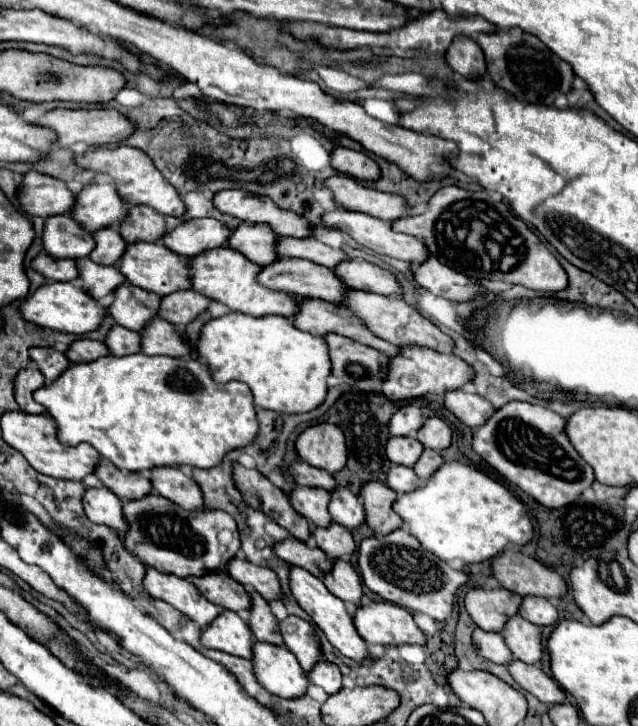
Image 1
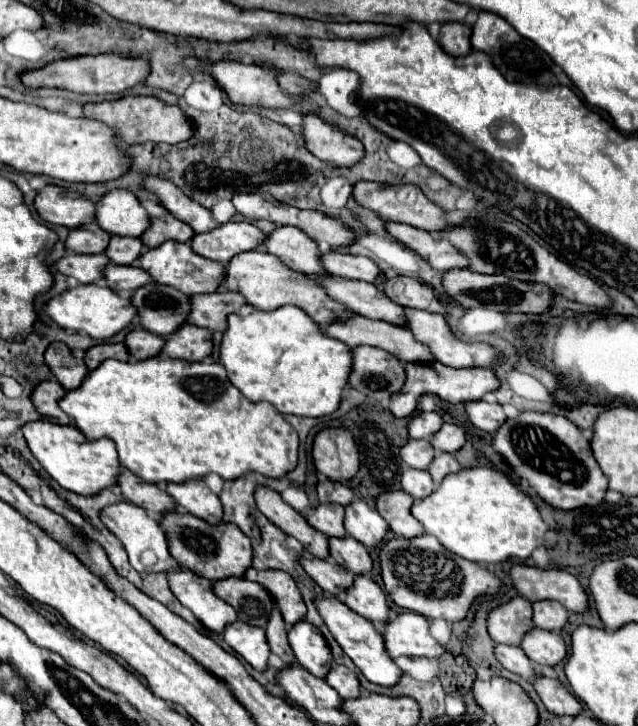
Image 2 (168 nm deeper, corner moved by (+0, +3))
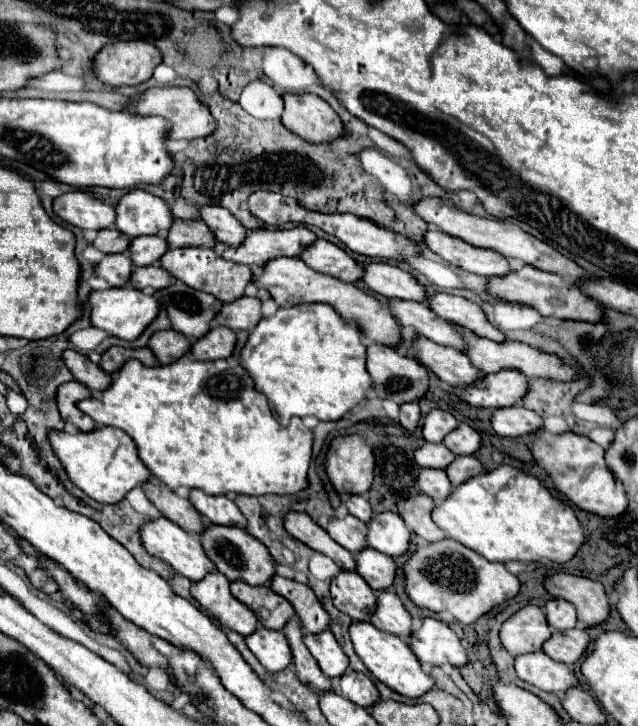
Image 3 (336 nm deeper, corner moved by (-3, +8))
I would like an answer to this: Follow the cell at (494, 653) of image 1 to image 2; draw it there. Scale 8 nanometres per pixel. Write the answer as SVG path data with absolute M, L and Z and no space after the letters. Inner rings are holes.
M495 644L495 658L497 658L497 662L499 662L503 668L507 668L507 670L511 670L511 672L527 678L527 680L531 680L535 674L539 674L539 672L531 666L531 660L521 652L519 646Z

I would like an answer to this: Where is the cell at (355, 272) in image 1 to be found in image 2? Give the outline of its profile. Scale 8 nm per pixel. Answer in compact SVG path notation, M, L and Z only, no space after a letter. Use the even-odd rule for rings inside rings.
M381 274L375 280L375 286L385 292L393 302L407 306L407 308L421 308L427 312L439 312L443 314L443 306L433 296L433 290L427 284L421 284L419 280L407 278L407 276L387 276Z

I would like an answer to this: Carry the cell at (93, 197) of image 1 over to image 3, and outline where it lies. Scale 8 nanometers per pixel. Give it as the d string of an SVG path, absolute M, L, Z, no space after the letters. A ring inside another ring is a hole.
M134 189L122 197L116 207L116 229L130 239L140 235L166 237L174 217L170 207L142 189Z

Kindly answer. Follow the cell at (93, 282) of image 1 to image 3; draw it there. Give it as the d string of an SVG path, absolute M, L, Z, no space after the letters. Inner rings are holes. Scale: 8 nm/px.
M152 265L152 267L136 267L134 273L132 273L132 279L130 279L130 287L134 289L166 289L170 287L172 283L176 283L176 277L170 275L166 269L162 269L160 265Z

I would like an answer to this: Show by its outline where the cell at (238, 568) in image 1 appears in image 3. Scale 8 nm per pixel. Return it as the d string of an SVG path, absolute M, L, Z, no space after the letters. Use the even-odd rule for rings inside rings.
M276 575L270 581L270 587L272 591L286 597L294 605L296 615L300 617L304 629L308 629L310 633L322 633L330 627L330 615L326 613L326 609L322 607L322 603L316 599L314 591L308 585Z

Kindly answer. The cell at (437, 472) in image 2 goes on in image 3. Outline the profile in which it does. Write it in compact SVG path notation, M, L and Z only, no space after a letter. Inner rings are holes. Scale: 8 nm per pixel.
M460 455L460 457L454 459L452 465L448 465L446 473L448 473L452 485L456 487L456 485L462 485L464 481L484 473L484 467L482 467L482 463L476 457L462 457Z

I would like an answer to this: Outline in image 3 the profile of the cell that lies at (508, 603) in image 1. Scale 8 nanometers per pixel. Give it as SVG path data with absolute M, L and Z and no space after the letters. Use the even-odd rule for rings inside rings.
M526 605L518 613L514 613L500 631L502 645L506 651L514 657L522 653L534 653L542 651L544 641L548 641L552 635L546 615L536 605Z

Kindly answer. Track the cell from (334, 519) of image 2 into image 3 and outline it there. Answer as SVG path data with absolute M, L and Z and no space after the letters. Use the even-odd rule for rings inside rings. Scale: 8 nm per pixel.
M348 515L344 519L330 519L330 525L326 531L336 543L340 543L350 553L360 553L362 549L368 547L368 543L366 543L368 525L360 523L360 519L352 517L352 515Z

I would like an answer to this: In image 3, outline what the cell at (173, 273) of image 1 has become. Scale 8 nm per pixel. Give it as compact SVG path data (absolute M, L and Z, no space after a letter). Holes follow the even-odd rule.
M184 247L184 249L170 249L162 259L160 265L172 273L176 279L180 279L182 283L186 283L192 289L200 289L206 291L210 295L214 295L216 299L224 301L224 303L232 303L234 299L240 299L246 295L246 287L252 283L254 275L252 269L248 265L238 265L232 261L222 259L220 255L216 255L214 249L208 247Z

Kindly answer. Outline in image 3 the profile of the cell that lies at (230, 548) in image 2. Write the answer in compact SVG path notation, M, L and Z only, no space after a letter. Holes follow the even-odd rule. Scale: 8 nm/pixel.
M210 525L202 533L202 545L208 557L216 563L216 569L226 575L230 581L242 579L248 585L264 585L276 575L276 561L272 559L266 545L262 545L258 539L248 535L244 529L236 527L224 527L224 525Z

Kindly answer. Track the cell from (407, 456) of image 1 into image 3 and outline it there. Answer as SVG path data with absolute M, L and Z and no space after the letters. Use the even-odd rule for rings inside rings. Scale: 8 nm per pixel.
M424 443L424 447L420 447L414 453L414 457L420 467L428 467L428 469L444 469L456 459L456 455L452 455L452 451L448 451L448 447L444 447L442 443L438 445Z

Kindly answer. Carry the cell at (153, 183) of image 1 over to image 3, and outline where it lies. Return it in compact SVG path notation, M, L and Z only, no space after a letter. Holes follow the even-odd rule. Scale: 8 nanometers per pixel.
M202 207L202 221L210 227L216 239L228 247L238 247L244 243L248 229L224 207Z

